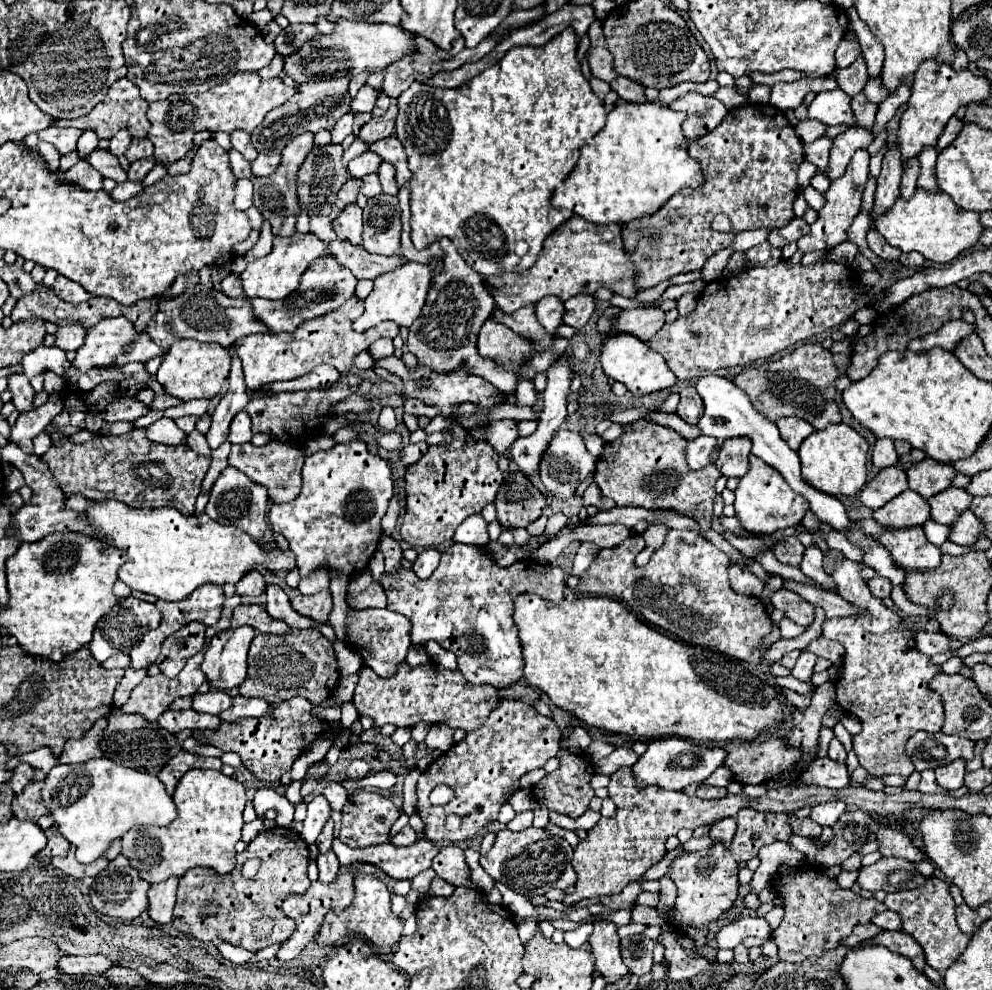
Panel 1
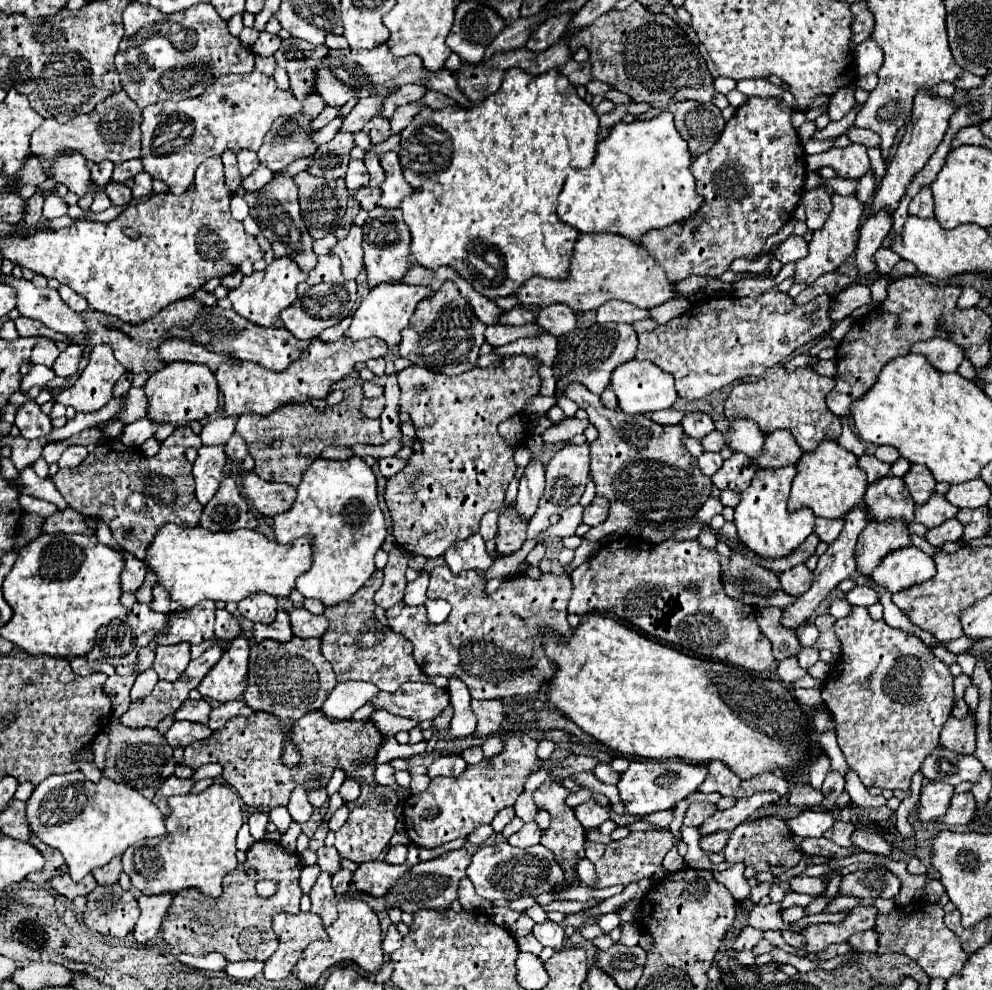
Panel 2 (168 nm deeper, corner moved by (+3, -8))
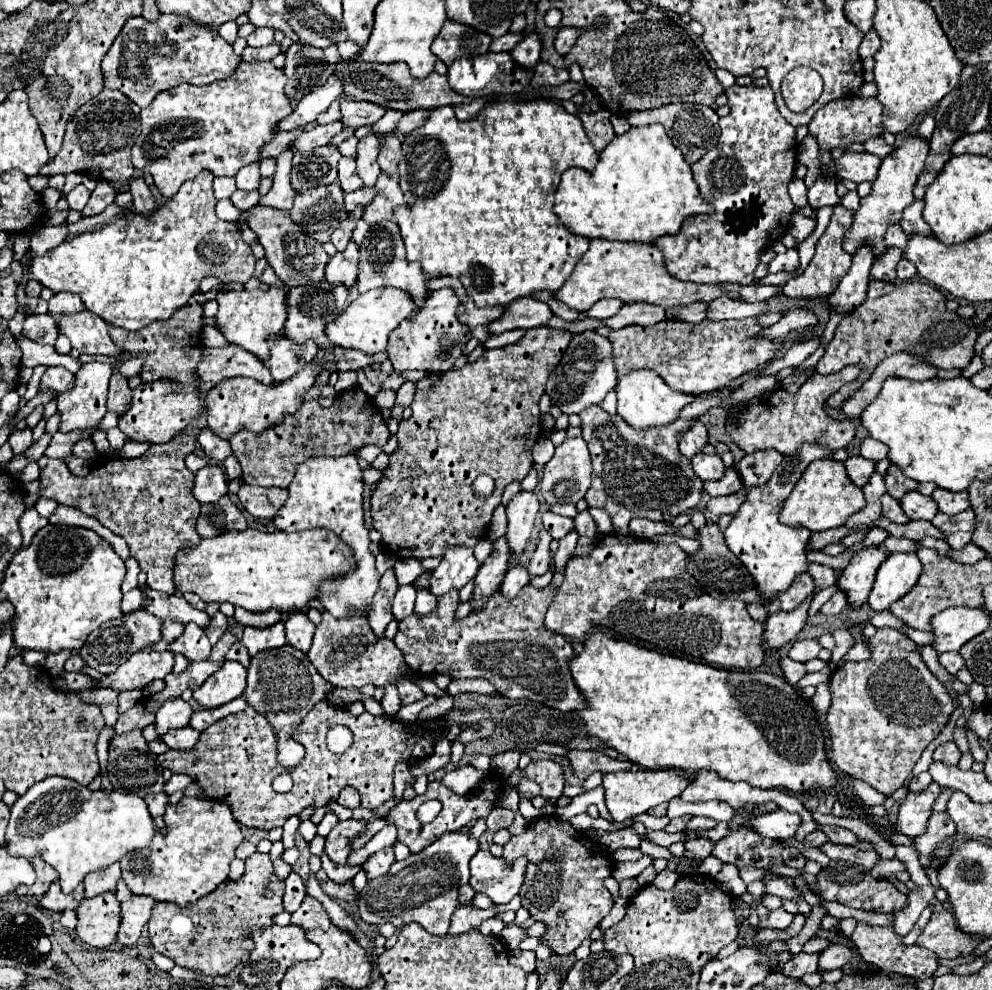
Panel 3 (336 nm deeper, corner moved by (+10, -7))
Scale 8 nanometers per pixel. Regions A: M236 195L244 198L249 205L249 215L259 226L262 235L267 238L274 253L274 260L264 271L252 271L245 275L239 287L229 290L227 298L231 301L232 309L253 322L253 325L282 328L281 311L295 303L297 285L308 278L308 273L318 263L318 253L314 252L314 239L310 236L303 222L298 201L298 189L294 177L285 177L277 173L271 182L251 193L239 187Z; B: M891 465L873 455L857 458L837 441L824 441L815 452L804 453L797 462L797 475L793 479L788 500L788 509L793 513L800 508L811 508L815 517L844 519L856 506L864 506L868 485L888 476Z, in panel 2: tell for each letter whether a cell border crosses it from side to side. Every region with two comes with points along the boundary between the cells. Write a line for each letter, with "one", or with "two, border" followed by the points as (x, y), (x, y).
A: two, border (274, 258), (277, 256), (289, 257), (303, 272), (307, 273)
B: two, border (858, 458), (857, 465), (865, 473), (868, 484)

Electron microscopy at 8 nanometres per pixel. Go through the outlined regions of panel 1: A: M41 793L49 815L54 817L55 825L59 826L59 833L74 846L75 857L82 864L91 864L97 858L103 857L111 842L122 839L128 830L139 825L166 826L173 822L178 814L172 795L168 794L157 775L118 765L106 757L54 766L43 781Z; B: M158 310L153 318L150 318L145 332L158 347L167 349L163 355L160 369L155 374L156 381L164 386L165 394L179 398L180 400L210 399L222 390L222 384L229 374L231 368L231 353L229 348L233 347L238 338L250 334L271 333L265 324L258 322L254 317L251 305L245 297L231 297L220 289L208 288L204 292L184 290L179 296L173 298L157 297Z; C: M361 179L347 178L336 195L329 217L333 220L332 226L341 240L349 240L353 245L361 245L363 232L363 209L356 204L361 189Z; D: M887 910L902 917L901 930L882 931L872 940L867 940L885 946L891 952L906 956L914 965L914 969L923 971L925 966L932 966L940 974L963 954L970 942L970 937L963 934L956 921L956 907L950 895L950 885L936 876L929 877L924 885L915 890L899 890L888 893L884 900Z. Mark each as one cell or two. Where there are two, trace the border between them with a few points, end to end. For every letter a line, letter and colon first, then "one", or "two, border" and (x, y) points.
A: one
B: two, border (228, 348), (215, 342), (201, 342), (193, 338), (179, 338), (167, 349)
C: two, border (354, 203), (350, 202), (333, 220)
D: two, border (901, 930), (903, 929), (908, 933), (922, 948), (927, 964)

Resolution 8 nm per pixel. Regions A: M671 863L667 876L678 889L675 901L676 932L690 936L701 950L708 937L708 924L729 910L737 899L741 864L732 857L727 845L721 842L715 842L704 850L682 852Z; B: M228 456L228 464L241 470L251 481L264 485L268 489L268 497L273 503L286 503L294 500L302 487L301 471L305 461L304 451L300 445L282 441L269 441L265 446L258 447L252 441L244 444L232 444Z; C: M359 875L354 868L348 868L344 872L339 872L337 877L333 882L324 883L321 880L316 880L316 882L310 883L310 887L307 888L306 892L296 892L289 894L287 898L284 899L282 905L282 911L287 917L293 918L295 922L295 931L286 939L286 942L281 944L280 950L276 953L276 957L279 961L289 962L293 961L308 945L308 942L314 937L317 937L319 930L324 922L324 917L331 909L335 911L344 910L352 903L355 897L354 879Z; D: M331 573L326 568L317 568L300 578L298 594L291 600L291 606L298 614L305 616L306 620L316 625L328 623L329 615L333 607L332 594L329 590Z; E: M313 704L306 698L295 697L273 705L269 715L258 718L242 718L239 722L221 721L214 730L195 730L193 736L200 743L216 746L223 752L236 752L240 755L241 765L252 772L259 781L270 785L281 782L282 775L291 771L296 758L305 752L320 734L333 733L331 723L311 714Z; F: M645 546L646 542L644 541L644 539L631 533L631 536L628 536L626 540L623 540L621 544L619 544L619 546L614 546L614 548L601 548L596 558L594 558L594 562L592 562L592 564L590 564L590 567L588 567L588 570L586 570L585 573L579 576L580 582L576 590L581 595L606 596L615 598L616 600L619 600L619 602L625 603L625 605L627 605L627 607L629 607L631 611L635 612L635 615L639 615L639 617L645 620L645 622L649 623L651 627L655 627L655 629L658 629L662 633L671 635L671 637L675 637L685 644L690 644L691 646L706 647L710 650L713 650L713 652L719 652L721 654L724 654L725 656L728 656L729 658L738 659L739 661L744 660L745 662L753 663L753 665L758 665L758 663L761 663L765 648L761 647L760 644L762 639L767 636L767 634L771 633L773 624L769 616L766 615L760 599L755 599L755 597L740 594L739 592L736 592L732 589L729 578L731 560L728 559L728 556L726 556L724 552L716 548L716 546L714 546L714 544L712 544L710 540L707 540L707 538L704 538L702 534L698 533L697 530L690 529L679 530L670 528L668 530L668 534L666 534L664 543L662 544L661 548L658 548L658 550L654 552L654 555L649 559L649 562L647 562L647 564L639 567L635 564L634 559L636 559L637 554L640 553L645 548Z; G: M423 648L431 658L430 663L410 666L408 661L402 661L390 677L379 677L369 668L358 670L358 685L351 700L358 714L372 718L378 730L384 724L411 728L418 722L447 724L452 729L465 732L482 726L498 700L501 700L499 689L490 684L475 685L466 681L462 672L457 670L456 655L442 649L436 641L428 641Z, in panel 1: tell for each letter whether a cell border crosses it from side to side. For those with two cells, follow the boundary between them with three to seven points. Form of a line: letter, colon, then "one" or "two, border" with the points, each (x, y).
A: one
B: one
C: one
D: two, border (328, 589), (321, 589), (311, 594), (300, 593)
E: one
F: one
G: two, border (431, 661), (436, 661), (448, 669), (456, 669)

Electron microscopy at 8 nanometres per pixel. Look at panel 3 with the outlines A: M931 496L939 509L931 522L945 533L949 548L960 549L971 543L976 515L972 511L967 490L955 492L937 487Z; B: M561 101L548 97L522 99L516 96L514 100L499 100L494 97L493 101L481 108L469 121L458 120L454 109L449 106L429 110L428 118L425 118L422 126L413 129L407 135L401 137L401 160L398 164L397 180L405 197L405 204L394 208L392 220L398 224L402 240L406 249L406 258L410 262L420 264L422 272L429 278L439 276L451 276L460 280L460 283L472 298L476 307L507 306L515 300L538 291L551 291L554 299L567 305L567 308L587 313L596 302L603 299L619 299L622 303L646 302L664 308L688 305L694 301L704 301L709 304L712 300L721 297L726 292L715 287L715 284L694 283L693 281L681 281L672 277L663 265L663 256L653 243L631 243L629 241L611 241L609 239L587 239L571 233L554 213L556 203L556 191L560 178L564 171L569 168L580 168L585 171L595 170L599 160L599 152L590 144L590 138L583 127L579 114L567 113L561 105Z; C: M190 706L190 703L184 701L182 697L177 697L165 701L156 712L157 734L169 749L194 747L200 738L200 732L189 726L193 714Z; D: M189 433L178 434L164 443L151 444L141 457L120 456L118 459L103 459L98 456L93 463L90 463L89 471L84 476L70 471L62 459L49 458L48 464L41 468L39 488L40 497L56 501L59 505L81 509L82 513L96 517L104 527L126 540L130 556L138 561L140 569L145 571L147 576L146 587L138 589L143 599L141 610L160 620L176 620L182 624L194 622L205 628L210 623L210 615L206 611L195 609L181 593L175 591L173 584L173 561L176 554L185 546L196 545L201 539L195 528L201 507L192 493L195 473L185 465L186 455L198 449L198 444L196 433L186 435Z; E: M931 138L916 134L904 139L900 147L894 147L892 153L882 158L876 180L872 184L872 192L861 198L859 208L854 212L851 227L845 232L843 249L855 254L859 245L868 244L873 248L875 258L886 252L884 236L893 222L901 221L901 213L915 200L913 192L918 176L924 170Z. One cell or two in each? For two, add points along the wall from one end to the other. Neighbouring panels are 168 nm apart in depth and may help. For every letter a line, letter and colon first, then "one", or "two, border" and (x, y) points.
A: two, border (971, 508), (956, 514), (939, 511)
B: two, border (589, 240), (587, 249), (577, 261), (571, 273), (563, 284), (552, 293)
C: two, border (188, 726), (170, 728), (160, 736)
D: two, border (147, 585), (163, 592), (176, 592)
E: one

